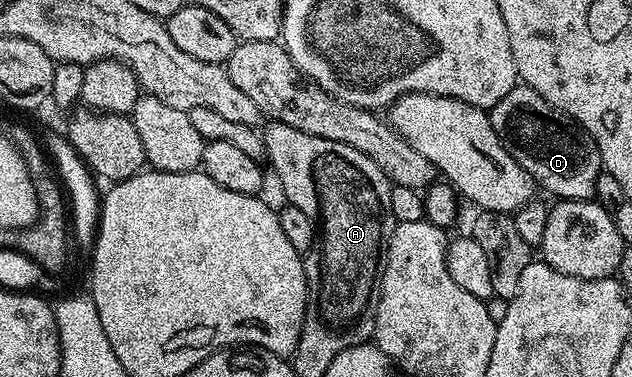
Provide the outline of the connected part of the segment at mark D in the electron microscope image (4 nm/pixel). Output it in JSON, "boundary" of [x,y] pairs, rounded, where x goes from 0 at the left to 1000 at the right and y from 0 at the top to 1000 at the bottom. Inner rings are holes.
{"boundary":[[[820,225],[788,268],[788,279],[775,286],[775,313],[782,332],[782,353],[794,374],[794,385],[802,401],[810,403],[810,414],[839,459],[839,469],[848,477],[856,499],[861,496],[870,515],[880,517],[881,531],[889,528],[937,528],[943,515],[943,483],[953,462],[953,435],[946,385],[938,374],[922,342],[907,321],[899,305],[892,305],[877,279],[870,279],[845,236]]]}

